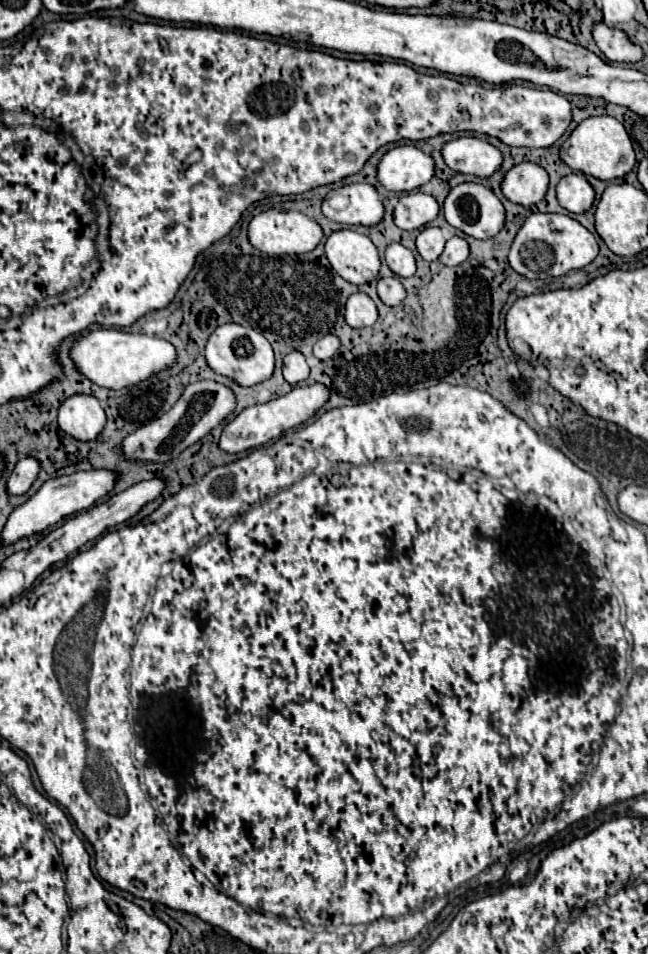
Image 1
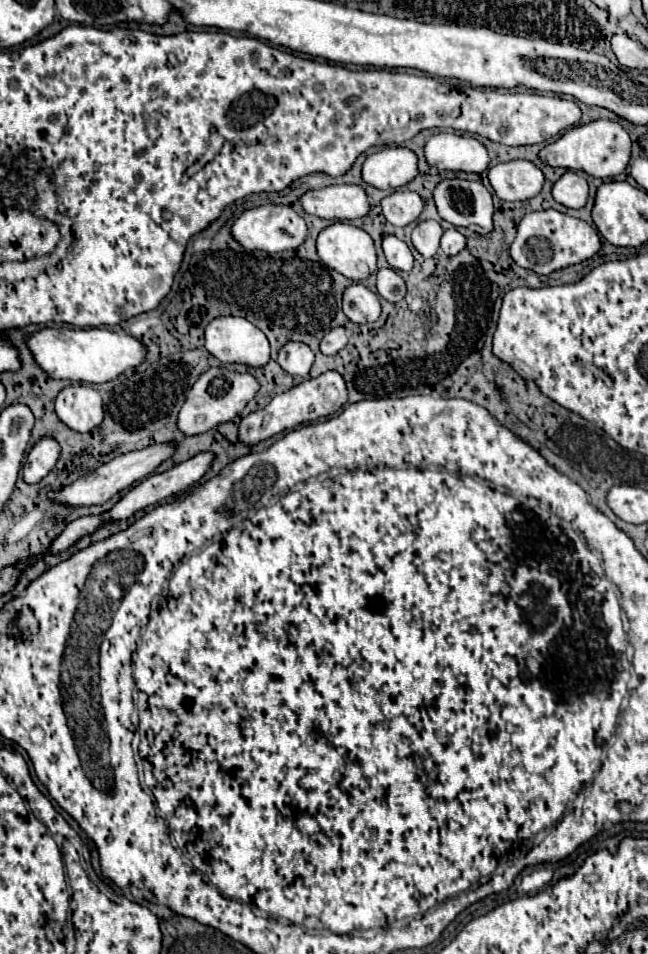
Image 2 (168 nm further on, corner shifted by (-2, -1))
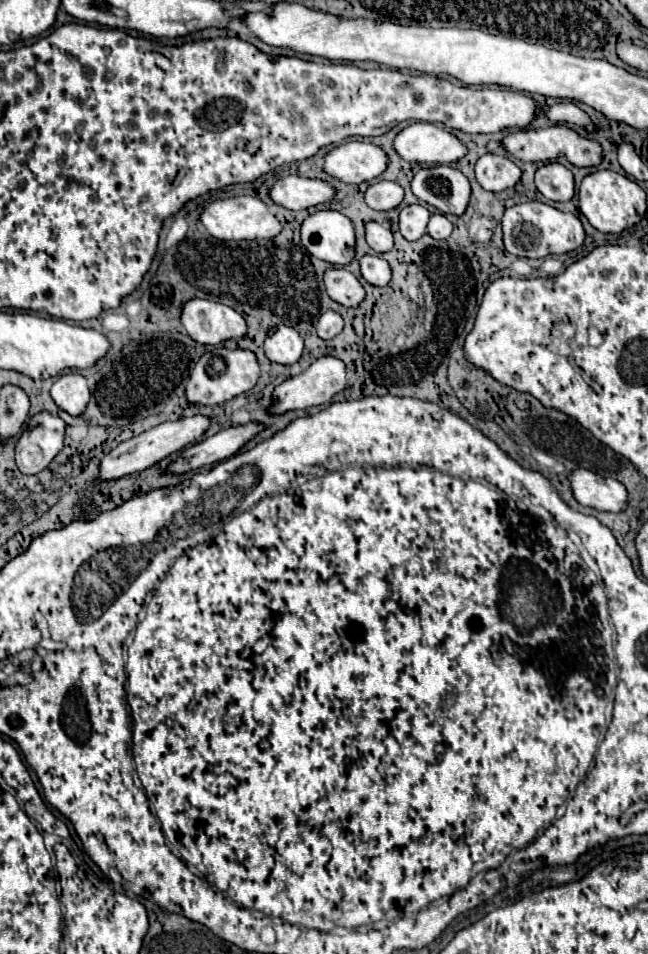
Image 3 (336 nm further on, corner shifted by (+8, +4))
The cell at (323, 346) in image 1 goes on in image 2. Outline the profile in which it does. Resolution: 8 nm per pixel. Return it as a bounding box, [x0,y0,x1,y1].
[320,328,348,356]

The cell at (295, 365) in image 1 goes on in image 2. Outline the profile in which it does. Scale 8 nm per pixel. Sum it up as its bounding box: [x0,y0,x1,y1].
[278,342,314,378]

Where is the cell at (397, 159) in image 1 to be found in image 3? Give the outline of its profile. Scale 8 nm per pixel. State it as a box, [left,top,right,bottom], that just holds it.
[322,141,388,183]

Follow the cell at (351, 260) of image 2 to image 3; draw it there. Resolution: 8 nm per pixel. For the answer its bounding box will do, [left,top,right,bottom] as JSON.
[300,209,354,265]

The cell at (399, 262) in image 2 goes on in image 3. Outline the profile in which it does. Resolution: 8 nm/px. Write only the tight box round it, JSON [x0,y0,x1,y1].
[364,221,392,253]

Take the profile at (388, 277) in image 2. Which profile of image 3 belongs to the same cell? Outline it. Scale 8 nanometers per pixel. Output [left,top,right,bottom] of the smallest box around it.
[360,255,390,287]

